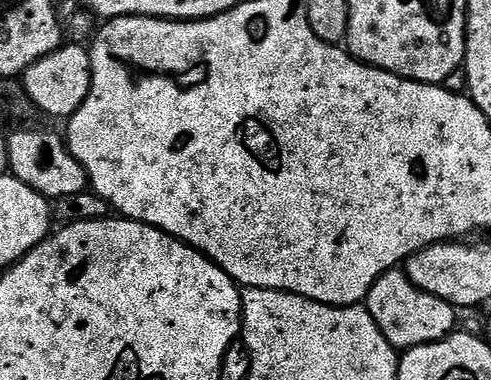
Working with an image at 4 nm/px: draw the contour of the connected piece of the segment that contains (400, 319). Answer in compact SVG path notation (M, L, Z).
M393 269L380 275L370 289L366 306L370 317L374 317L382 337L386 337L386 341L390 341L390 345L397 349L436 343L457 330L457 308L418 289L403 269Z

